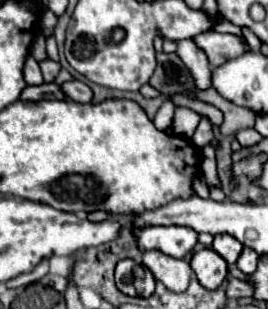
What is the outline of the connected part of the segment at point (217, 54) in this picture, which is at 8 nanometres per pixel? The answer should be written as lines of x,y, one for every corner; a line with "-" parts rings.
217,31
201,33
201,35
193,37
193,43
201,51
205,51
211,67
219,67
225,61
235,59
247,51
247,45
239,37
227,35
227,33
217,33

